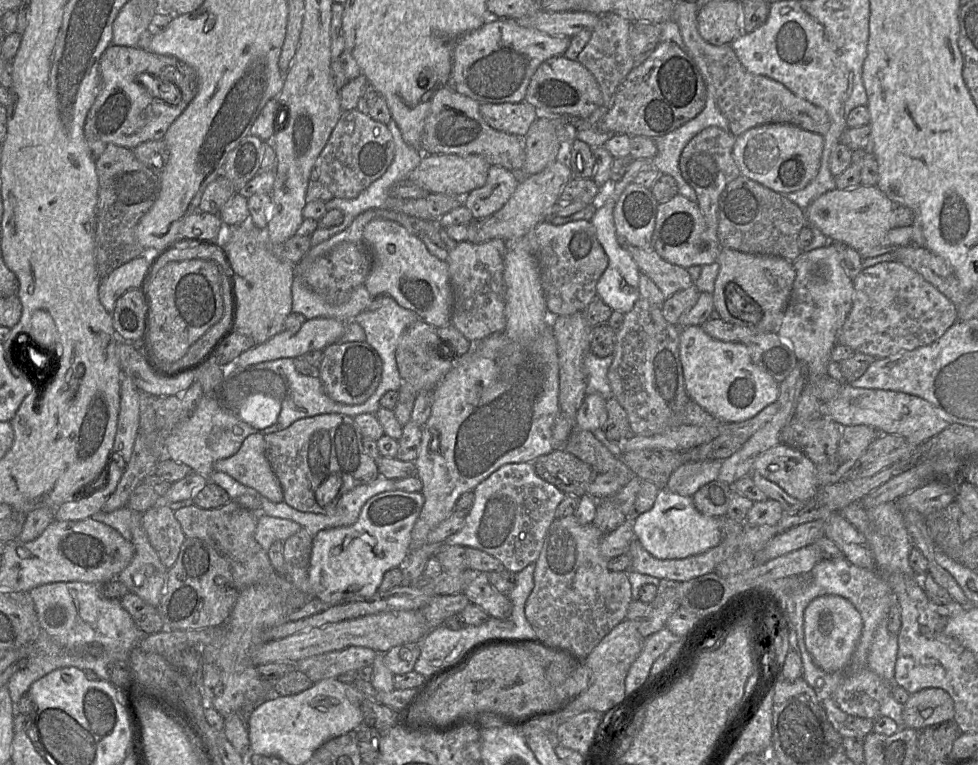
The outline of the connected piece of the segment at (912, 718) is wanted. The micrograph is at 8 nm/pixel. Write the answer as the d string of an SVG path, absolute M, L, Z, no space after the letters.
M925 688L910 694L903 708L906 728L921 731L931 725L954 720L954 702L941 688Z

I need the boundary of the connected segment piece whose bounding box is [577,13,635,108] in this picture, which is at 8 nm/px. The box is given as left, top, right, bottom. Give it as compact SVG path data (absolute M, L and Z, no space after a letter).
M615 13L601 15L592 36L578 55L578 62L586 67L597 80L601 94L601 107L610 108L617 87L635 67L635 58L630 53L629 30L631 22Z

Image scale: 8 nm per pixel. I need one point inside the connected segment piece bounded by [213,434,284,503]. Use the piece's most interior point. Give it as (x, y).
(249, 466)

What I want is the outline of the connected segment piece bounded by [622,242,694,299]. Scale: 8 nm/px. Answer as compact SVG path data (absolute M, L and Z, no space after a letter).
M622 243L640 271L651 279L665 299L694 284L686 268L665 261L653 248L642 249Z

